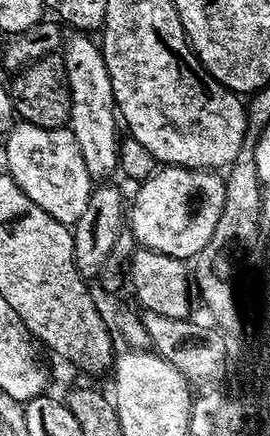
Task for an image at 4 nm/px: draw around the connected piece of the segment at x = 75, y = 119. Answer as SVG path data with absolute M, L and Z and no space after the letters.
M81 32L71 33L64 42L62 55L66 66L68 89L71 91L71 114L68 128L74 134L86 170L94 180L106 180L119 167L119 141L116 136L118 109L106 68L103 49Z

